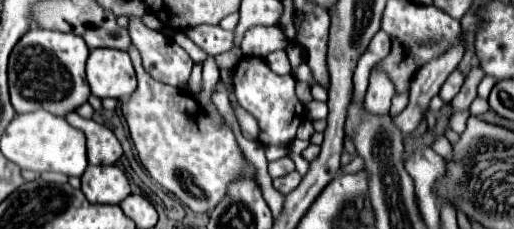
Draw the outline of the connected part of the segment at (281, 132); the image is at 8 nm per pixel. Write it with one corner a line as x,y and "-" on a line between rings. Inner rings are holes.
243,57
235,67
233,83
235,83
235,95
237,95
239,105
245,111
249,111
259,123
259,143
287,147
287,155
295,161
297,171
301,175
305,175
309,169
309,161
305,161
301,155
297,155
289,149
291,141
295,139
297,127
301,125
303,115
305,115
305,107
303,107
303,103
299,103
299,99
295,95
295,79
291,75
273,73
269,69
267,61
261,57

